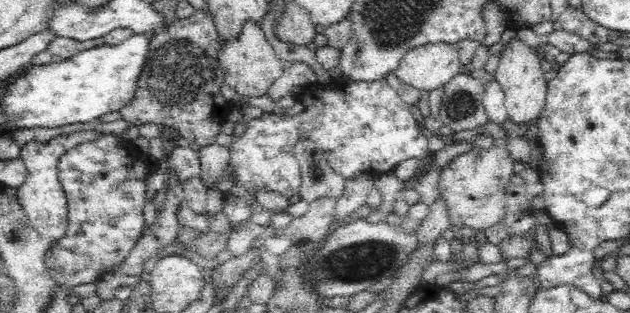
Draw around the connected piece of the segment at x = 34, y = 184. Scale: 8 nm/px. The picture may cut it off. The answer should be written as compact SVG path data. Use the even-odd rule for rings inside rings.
M82 130L52 137L47 142L29 141L21 147L20 155L27 167L27 174L25 180L17 187L17 200L29 217L28 222L41 236L52 241L60 239L68 225L67 199L56 169L60 156L78 144L97 140L101 135L102 133L95 130Z

